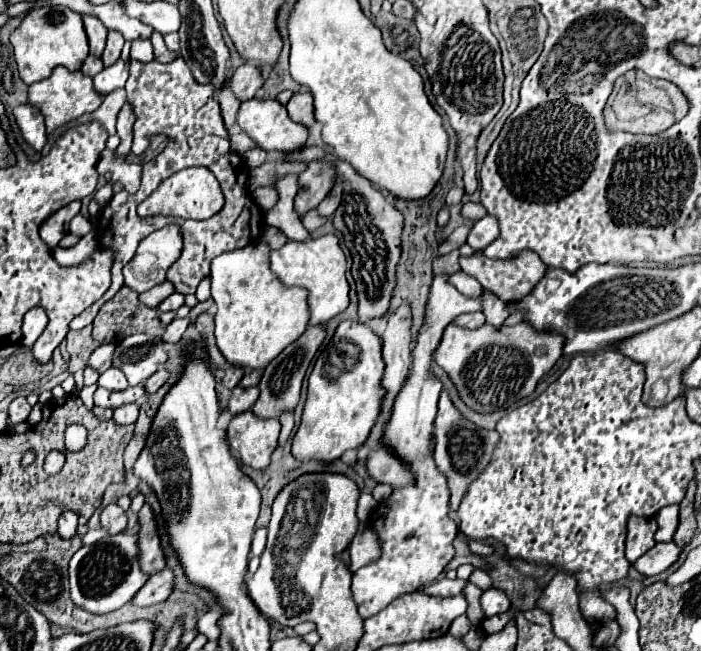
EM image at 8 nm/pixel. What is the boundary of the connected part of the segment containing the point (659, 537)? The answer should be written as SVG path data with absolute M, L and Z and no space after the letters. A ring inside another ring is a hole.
M670 505L657 512L657 532L655 532L656 542L669 542L673 540L679 522L679 506Z

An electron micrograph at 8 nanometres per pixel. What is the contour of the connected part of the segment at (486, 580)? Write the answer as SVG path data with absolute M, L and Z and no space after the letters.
M475 568L473 570L473 576L469 578L473 584L477 584L481 590L487 590L487 588L491 588L491 578L489 578L489 574L487 572L483 572L483 570L479 570L479 568Z

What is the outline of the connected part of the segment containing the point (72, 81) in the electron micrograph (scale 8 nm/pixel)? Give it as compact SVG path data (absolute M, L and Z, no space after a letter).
M57 66L53 74L41 82L35 82L29 86L29 98L27 102L35 106L43 116L47 124L47 134L53 134L57 128L65 126L71 120L81 118L83 114L89 114L99 108L103 102L103 96L99 96L93 90L93 80L83 76L81 72L67 72L63 66Z

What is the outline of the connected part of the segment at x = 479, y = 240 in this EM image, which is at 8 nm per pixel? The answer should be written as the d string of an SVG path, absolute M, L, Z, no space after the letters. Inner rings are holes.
M489 214L481 220L477 220L473 224L473 228L469 230L469 236L467 236L467 242L473 242L473 248L477 250L483 250L487 246L487 242L493 242L497 234L497 226L495 226L495 218L491 218Z

